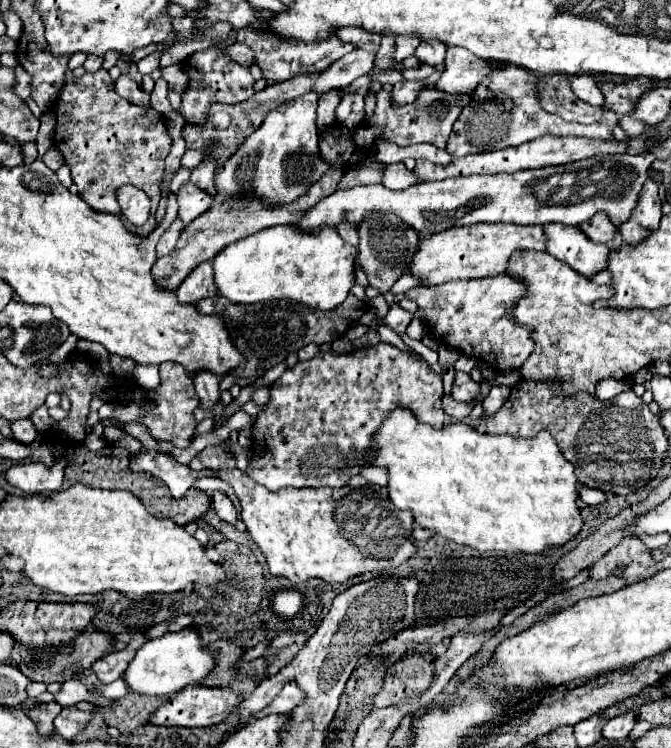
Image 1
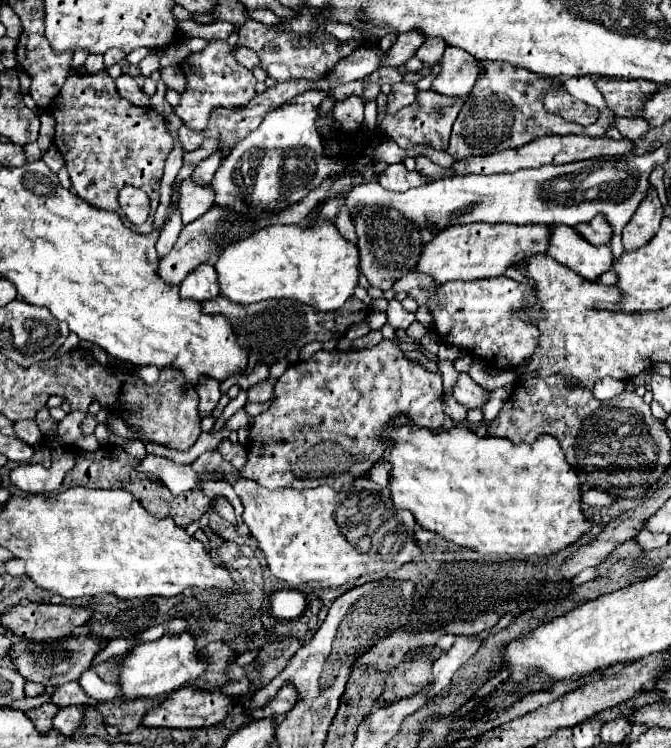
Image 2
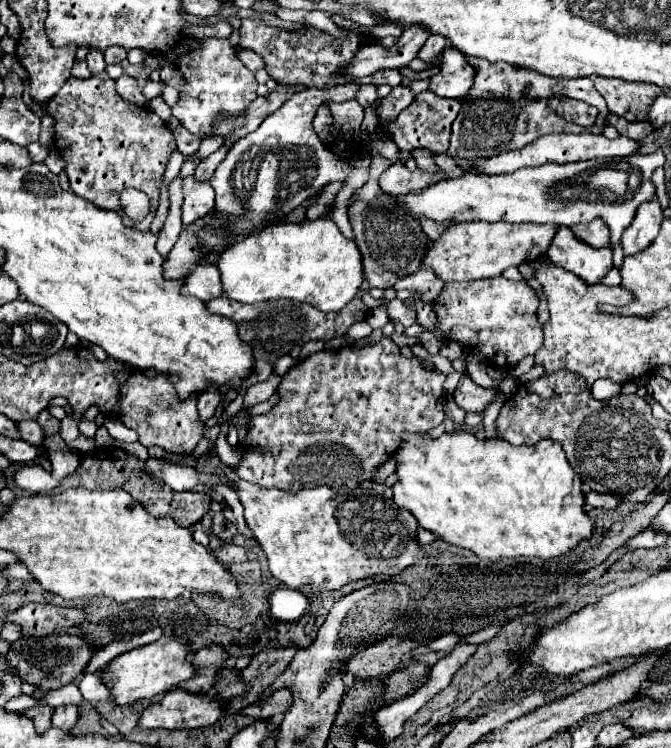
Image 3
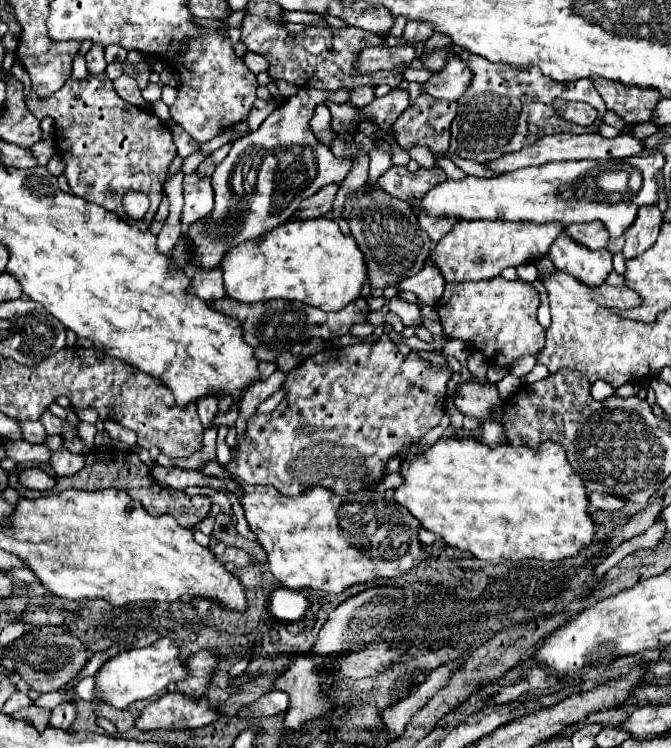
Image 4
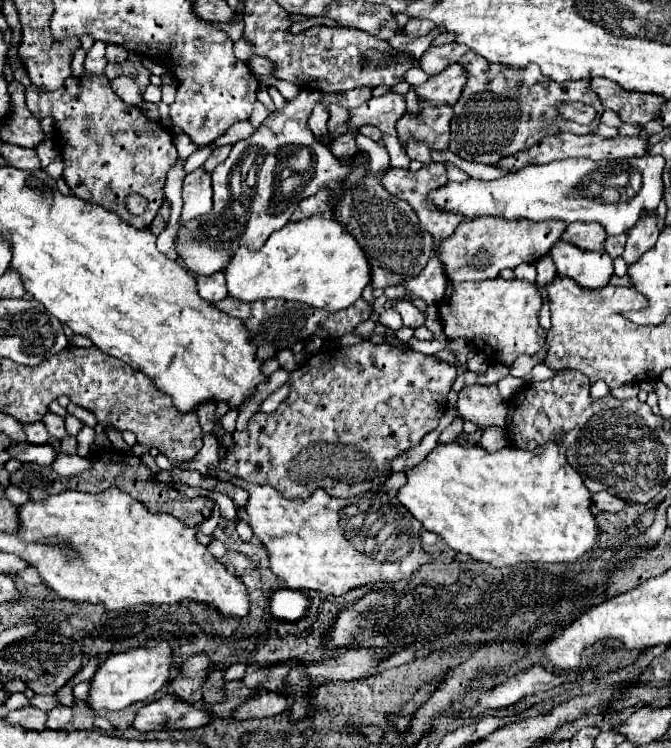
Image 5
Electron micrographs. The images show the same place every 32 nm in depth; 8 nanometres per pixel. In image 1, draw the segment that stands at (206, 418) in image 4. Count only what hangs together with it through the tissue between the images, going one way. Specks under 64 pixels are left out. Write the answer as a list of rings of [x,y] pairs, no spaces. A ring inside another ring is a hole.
[[[198,372],[198,376],[194,376],[194,386],[196,386],[196,394],[200,398],[202,410],[212,410],[212,406],[220,400],[218,384],[220,384],[220,380],[216,376],[212,376],[210,372]]]

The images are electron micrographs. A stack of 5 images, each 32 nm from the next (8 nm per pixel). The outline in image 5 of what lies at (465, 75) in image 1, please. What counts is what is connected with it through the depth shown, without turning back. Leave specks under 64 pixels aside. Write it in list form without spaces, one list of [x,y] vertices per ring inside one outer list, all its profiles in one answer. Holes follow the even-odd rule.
[[[452,64],[444,72],[430,76],[424,84],[416,86],[416,96],[418,100],[430,102],[432,106],[442,106],[456,104],[462,90],[464,90],[464,68],[460,68],[460,64]]]

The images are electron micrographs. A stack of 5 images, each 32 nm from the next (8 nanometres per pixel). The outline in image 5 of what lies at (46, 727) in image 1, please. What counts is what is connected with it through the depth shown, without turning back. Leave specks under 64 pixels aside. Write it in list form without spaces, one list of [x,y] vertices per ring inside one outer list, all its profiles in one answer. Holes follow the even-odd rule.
[[[24,706],[24,708],[20,708],[20,710],[10,712],[10,714],[6,716],[6,722],[8,722],[8,724],[18,724],[20,728],[22,728],[22,724],[24,724],[26,730],[28,730],[28,728],[30,728],[30,730],[44,730],[46,714],[48,714],[48,712],[38,710],[38,708],[34,708],[34,706]]]

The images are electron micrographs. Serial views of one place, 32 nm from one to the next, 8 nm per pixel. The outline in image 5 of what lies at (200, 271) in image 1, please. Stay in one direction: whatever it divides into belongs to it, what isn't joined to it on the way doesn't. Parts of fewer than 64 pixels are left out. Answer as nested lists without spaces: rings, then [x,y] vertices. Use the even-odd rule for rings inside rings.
[[[214,274],[214,276],[210,276],[210,278],[198,276],[196,282],[198,282],[198,292],[200,292],[200,296],[202,296],[206,302],[212,302],[212,304],[214,304],[214,302],[218,302],[218,300],[222,300],[222,298],[228,296],[224,274]]]

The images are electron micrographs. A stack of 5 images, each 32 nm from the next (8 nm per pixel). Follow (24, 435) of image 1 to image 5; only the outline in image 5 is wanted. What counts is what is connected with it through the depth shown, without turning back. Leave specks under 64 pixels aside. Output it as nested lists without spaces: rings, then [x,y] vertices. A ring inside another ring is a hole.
[[[34,422],[34,424],[24,426],[24,432],[26,432],[30,444],[46,444],[50,440],[50,434],[42,422]]]

